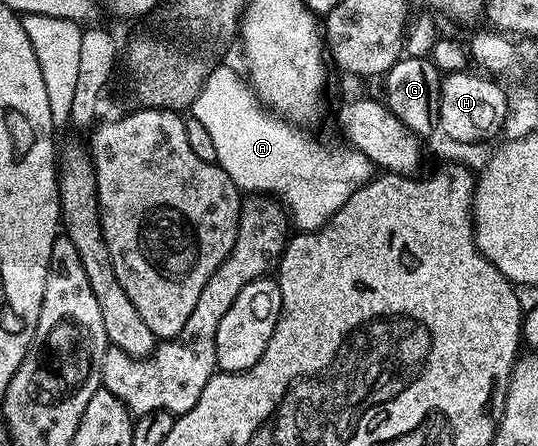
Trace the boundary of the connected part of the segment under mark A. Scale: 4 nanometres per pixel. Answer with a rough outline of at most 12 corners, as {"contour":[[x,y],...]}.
{"contour":[[217,65],[190,108],[241,192],[317,231],[378,168],[265,113]]}

